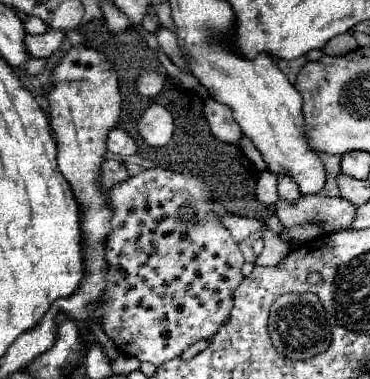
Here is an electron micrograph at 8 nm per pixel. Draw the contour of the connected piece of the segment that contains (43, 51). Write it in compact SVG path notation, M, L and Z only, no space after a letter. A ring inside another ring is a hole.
M49 29L43 35L27 35L27 49L33 57L51 57L65 43L65 33Z

